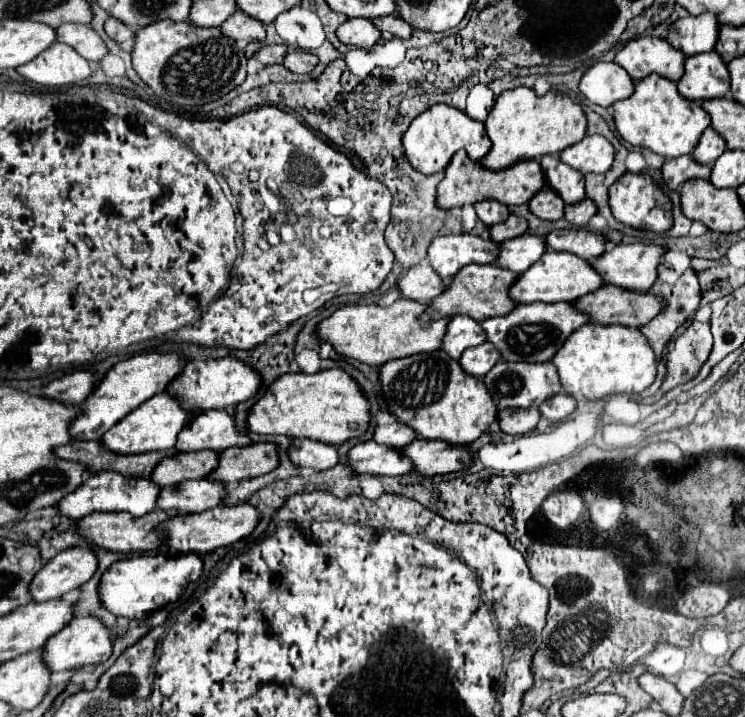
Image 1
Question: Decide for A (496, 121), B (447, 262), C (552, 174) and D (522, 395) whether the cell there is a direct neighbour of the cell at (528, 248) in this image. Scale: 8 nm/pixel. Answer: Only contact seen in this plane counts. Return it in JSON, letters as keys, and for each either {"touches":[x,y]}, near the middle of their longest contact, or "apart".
{"A":"apart","B":{"touches":[497,253]},"C":"apart","D":"apart"}

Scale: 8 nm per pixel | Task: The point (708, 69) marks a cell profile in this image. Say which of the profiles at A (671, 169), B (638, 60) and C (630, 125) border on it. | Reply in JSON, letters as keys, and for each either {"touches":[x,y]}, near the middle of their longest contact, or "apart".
{"A":"apart","B":{"touches":[683,70]},"C":{"touches":[684,96]}}

